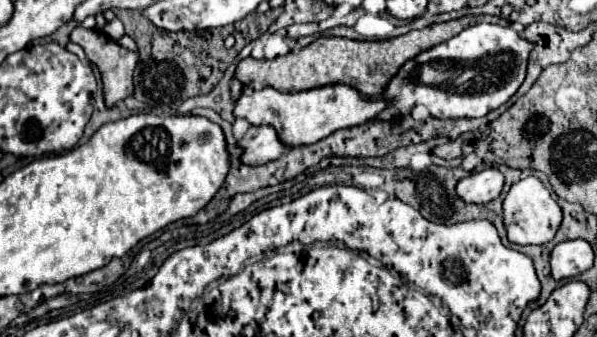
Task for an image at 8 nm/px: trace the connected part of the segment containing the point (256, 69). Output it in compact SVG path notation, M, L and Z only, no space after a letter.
M464 16L452 22L444 24L434 24L422 30L412 30L404 36L390 38L390 40L376 40L376 42L366 42L366 40L348 40L348 38L318 38L310 46L302 48L300 52L290 52L286 56L278 56L274 60L254 60L246 58L238 64L236 68L236 78L244 86L252 86L254 90L262 90L266 86L272 86L280 92L302 92L302 90L312 90L320 86L330 86L330 84L346 84L358 90L360 94L380 94L382 88L388 84L388 80L398 72L398 68L422 54L424 50L430 50L432 46L446 42L448 38L460 34L460 30L474 26L476 16Z

